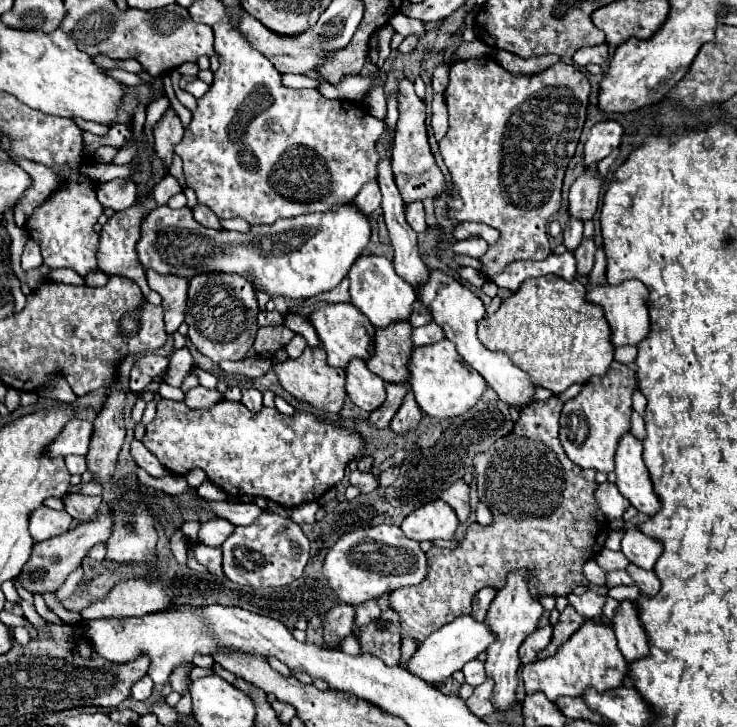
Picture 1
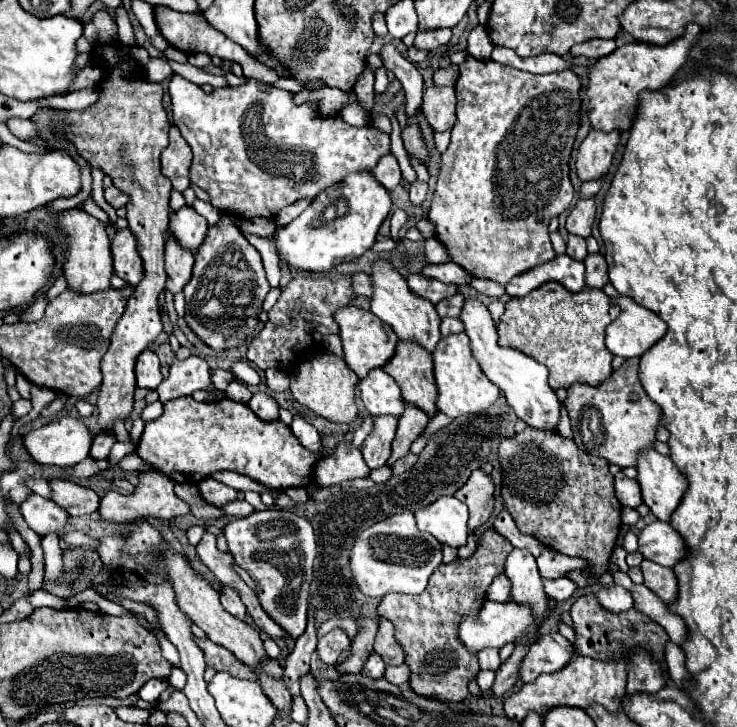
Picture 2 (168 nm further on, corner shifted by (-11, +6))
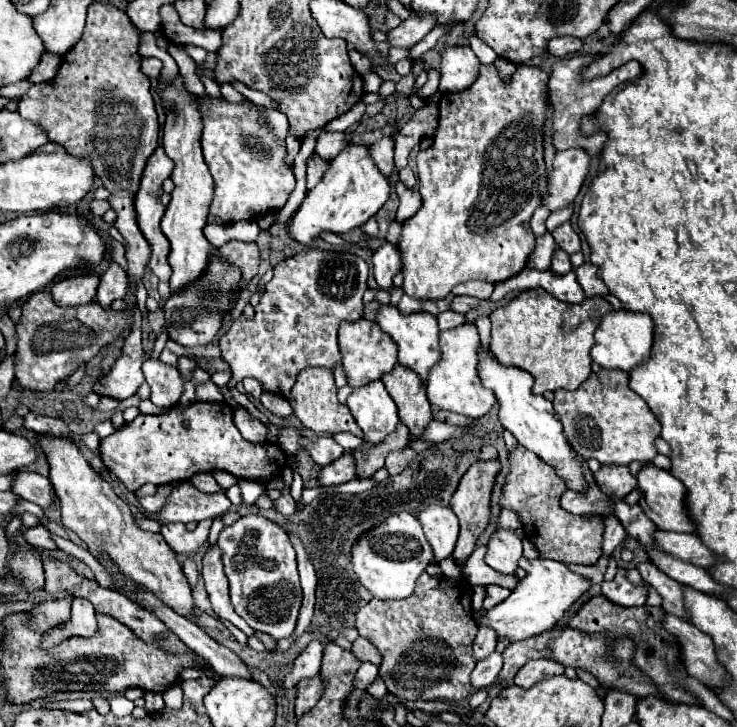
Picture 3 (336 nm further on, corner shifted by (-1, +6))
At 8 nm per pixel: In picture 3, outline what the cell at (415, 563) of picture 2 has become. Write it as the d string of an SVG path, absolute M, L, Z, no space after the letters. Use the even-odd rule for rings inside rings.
M398 512L386 518L380 526L368 530L352 546L352 568L360 584L380 600L402 600L414 592L418 576L432 560L432 548L424 536L422 526L410 512Z

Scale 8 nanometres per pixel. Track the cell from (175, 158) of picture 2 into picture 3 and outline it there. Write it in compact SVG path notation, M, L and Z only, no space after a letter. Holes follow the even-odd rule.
M158 146L156 152L150 156L146 168L144 168L144 174L142 174L142 182L140 182L140 190L138 190L138 196L134 200L134 206L136 206L136 212L138 212L138 220L140 220L140 228L142 228L142 234L146 236L146 240L150 242L152 246L152 258L150 258L150 272L158 276L160 282L170 282L170 276L172 276L172 268L168 264L168 256L170 256L170 240L164 236L162 228L160 228L160 220L164 216L164 206L160 202L160 194L162 194L162 182L166 178L170 178L172 170L174 170L174 160L170 160L164 152L164 146Z

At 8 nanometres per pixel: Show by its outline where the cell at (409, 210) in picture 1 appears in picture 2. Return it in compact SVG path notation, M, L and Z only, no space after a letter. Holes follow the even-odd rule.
M416 180L416 182L410 186L410 200L412 200L412 204L420 206L420 204L424 202L424 198L426 198L426 192L428 192L428 184Z

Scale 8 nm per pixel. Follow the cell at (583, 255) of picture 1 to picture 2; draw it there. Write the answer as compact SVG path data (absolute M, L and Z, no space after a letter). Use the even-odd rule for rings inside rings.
M588 254L584 260L586 266L586 286L588 288L604 288L608 284L608 268L602 254Z

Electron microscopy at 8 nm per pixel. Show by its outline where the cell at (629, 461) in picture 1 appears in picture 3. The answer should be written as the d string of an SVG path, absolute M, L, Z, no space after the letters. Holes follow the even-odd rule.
M652 462L644 464L636 474L640 499L638 504L658 530L694 532L694 524L684 510L684 486L672 476L670 470L658 468Z

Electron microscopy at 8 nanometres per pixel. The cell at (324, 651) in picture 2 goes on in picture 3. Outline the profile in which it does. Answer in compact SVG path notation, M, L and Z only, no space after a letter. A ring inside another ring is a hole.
M328 638L314 640L314 642L310 642L310 644L300 652L300 656L294 660L292 672L284 678L284 686L286 686L286 688L292 688L292 686L298 684L302 678L310 678L310 676L316 676L316 674L320 672L326 642L330 642L330 640L328 640Z

